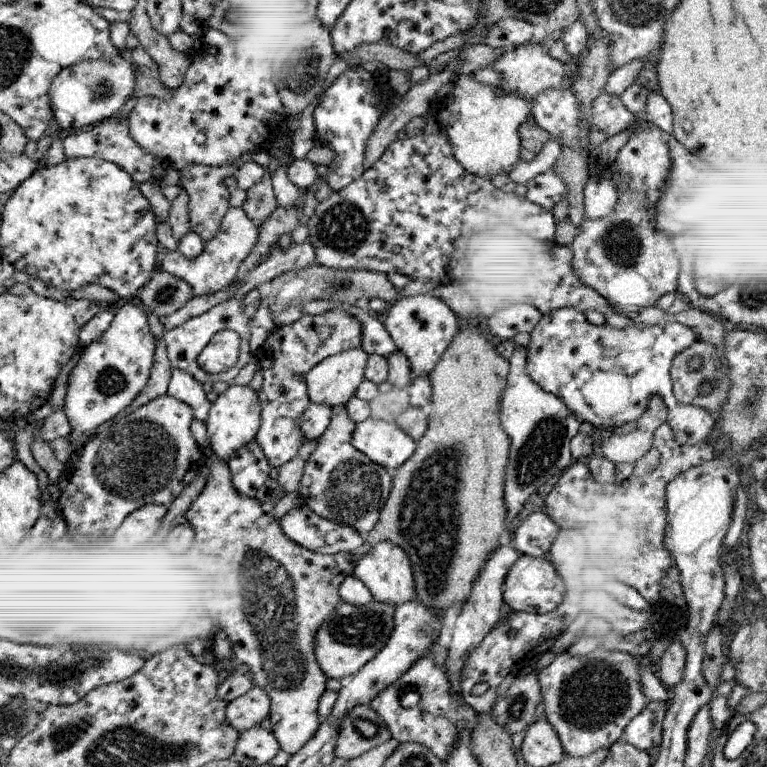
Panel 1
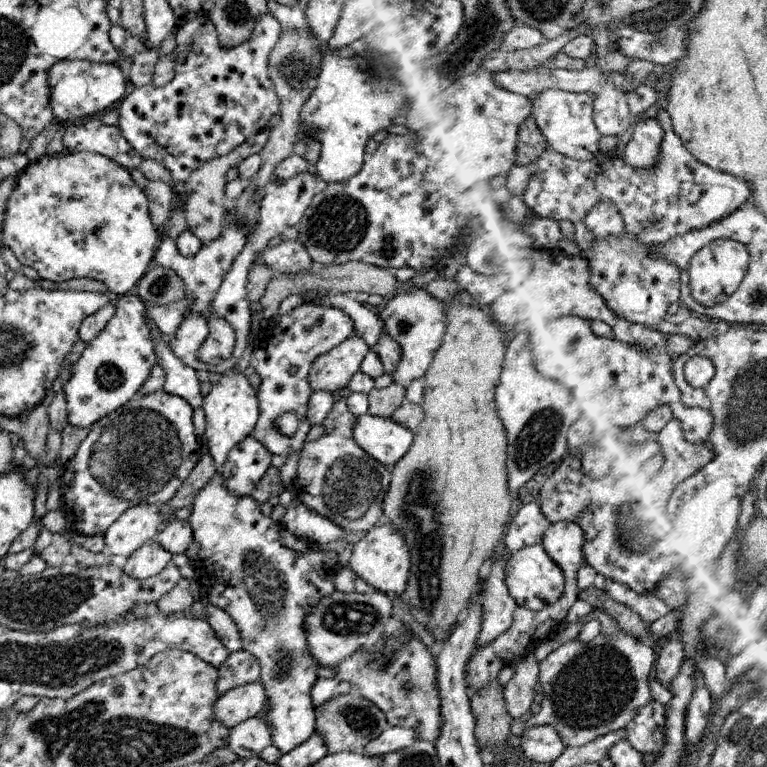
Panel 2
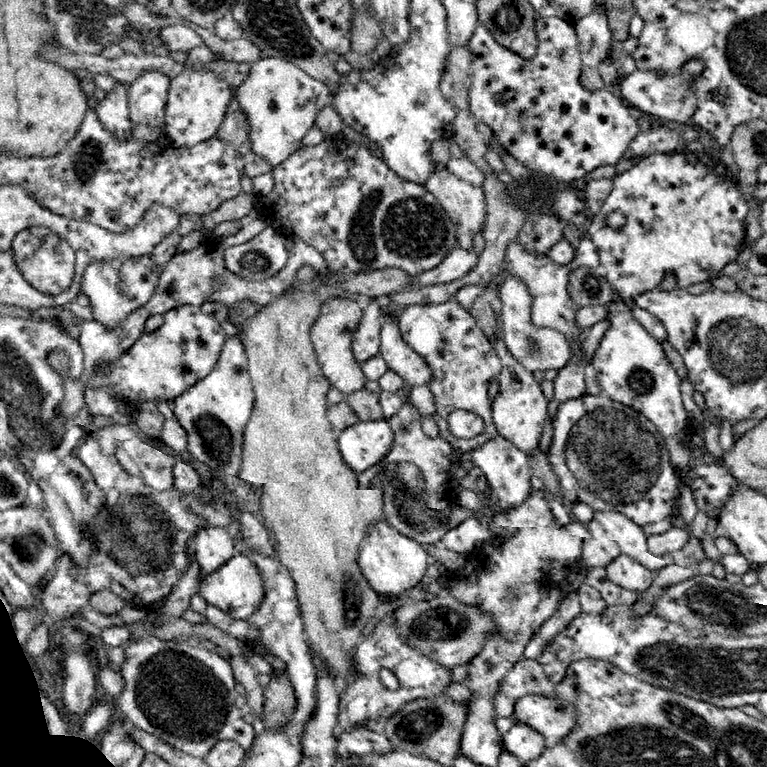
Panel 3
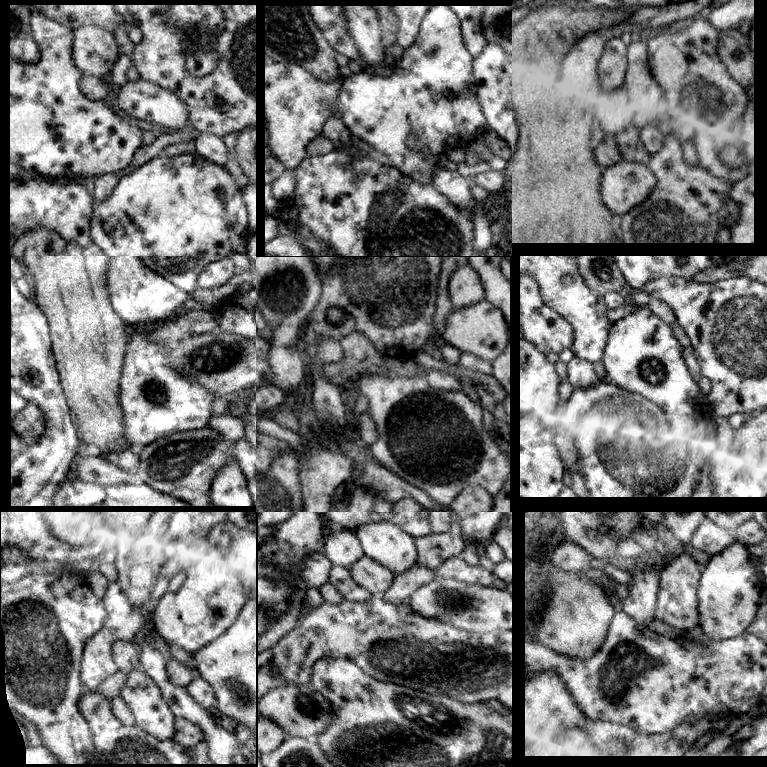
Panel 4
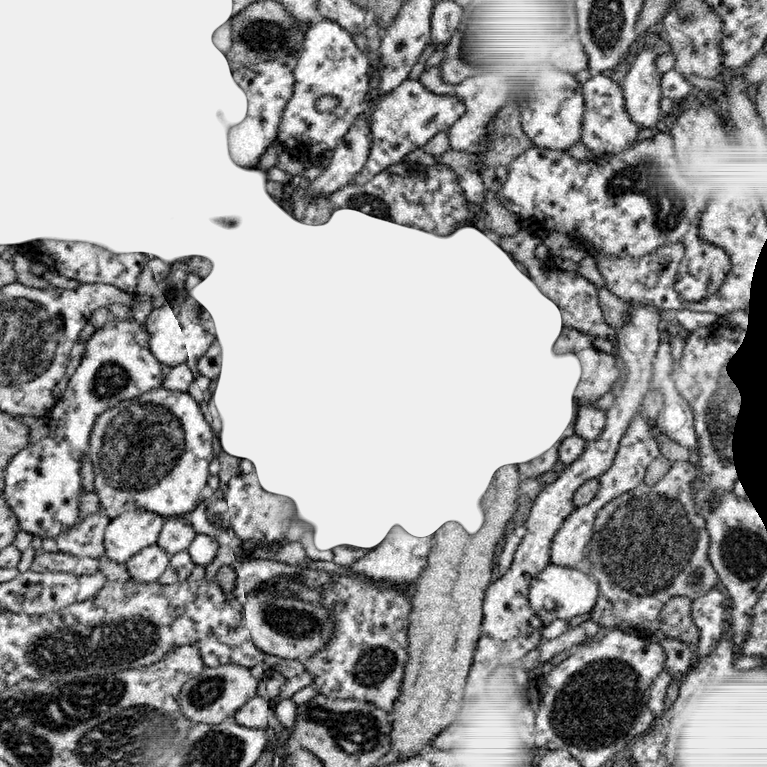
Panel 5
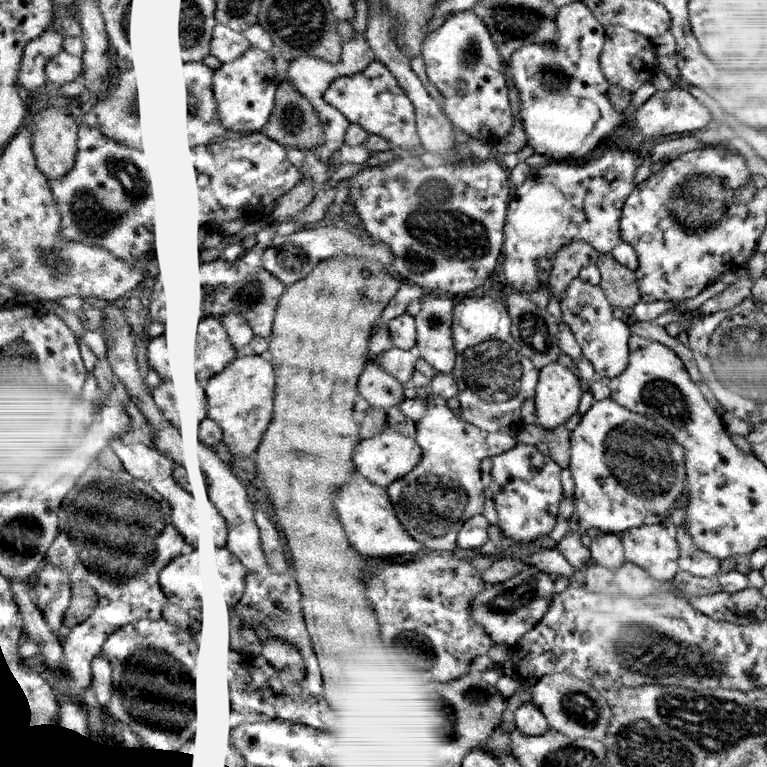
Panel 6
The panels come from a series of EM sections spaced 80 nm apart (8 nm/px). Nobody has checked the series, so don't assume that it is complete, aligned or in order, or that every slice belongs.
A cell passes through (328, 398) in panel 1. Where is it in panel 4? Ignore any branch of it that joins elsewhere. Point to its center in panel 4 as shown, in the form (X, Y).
(639, 81)

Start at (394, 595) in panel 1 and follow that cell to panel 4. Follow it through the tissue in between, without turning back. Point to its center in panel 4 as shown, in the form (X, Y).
(141, 297)

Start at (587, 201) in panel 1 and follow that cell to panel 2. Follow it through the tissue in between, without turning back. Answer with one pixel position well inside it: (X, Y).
(603, 220)

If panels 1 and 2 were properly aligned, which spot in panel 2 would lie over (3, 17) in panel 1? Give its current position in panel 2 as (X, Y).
(0, 11)

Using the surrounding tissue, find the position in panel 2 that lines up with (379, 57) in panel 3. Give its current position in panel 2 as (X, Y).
(372, 54)

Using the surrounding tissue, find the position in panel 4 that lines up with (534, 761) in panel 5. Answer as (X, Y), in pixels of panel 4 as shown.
(499, 495)

